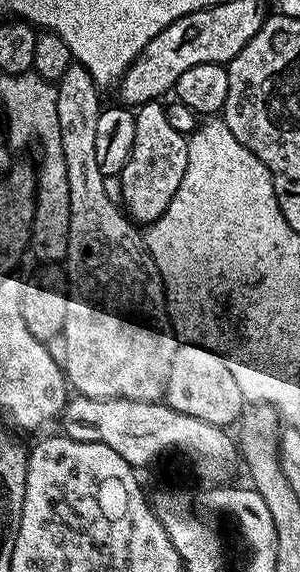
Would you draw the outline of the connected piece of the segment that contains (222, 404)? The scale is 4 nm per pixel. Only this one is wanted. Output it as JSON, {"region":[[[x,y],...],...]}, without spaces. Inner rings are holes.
{"region":[[[186,342],[178,346],[173,358],[169,380],[165,383],[163,402],[179,413],[187,413],[187,417],[199,417],[199,421],[207,421],[207,425],[226,429],[236,424],[237,418],[247,406],[225,358],[197,343]]]}

